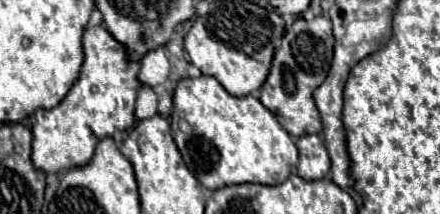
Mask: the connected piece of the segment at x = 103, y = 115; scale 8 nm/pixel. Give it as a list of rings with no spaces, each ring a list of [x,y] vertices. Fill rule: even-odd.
[[[104,25],[88,27],[82,45],[84,65],[78,81],[62,103],[52,109],[36,111],[36,123],[32,125],[32,161],[36,169],[42,169],[44,173],[60,173],[62,169],[86,165],[100,139],[134,125],[134,101],[142,87],[138,79],[140,61],[130,61],[126,47],[118,43]]]

